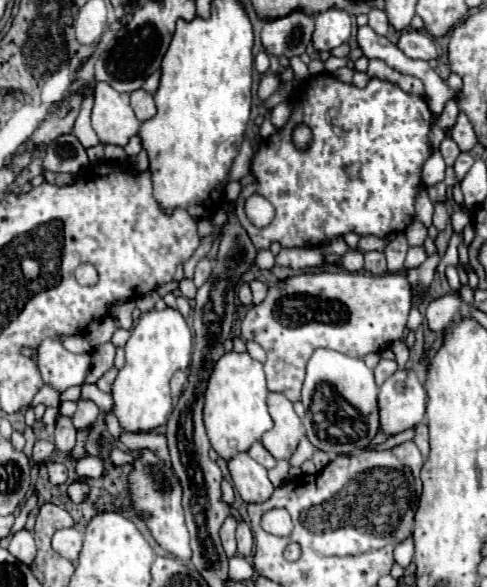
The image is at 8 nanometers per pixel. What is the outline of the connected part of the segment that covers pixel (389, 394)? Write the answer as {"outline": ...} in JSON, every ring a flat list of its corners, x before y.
{"outline":[[414,370,394,372,378,392,380,430,386,436,396,436,424,420,426,392]]}

